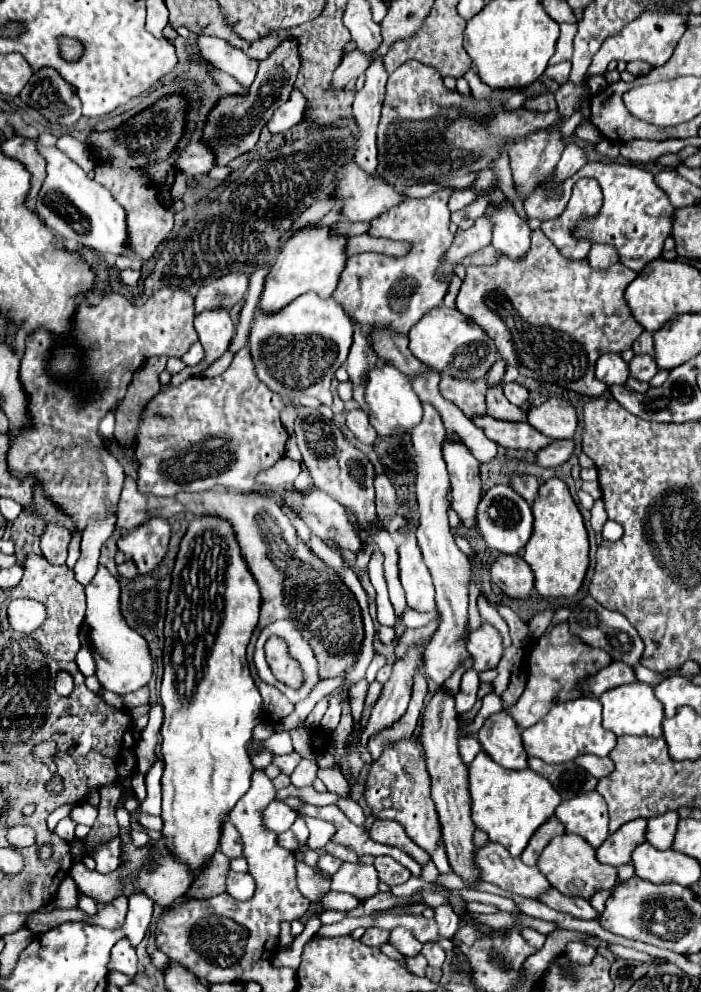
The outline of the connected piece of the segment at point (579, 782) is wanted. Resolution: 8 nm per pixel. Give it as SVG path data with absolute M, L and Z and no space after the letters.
M530 758L528 764L530 764L530 770L534 770L540 776L550 780L550 784L562 796L562 800L570 800L570 798L574 798L578 794L594 790L596 782L598 782L594 776L590 776L586 770L582 770L574 762L546 764L546 762L538 760L538 758Z

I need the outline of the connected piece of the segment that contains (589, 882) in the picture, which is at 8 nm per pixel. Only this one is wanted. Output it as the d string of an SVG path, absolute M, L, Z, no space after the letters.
M562 834L554 838L540 854L538 868L546 876L550 886L558 888L566 896L580 896L584 900L590 900L600 890L612 890L618 884L616 868L598 862L596 850L582 836L574 834Z

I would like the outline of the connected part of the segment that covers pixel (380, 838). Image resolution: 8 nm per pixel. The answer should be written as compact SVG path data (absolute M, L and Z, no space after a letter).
M376 820L372 830L370 830L370 838L374 842L382 842L382 844L402 848L402 850L406 850L406 854L410 854L412 858L418 858L418 862L422 862L422 864L426 864L430 860L430 856L420 846L410 842L410 838L402 830L402 826L394 820Z

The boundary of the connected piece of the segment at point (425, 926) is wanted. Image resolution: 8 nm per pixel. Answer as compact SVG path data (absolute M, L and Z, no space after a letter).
M388 914L388 916L380 916L376 920L370 922L356 922L356 928L370 928L370 926L378 926L382 930L392 930L396 926L402 926L406 930L410 930L414 934L414 938L418 938L422 944L426 942L434 942L440 948L444 948L446 952L452 950L452 942L444 940L438 934L438 924L436 920L428 920L422 914Z

